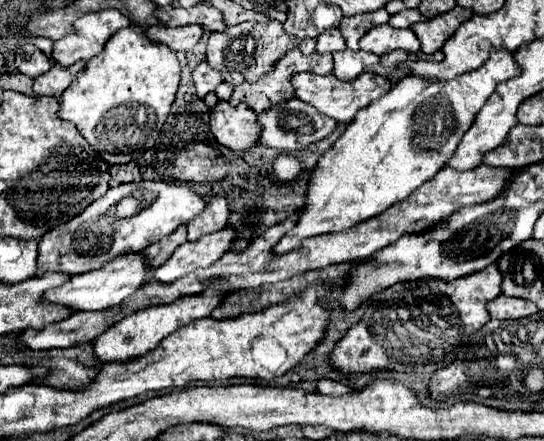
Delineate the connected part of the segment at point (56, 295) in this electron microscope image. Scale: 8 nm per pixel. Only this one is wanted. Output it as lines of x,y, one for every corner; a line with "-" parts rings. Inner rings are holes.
123,254
111,262
107,262
103,268
71,276
69,282
63,286
57,286
53,290
47,290
43,294
43,302
59,304
65,308
73,308
73,312
81,310
107,310
117,304
121,304
127,296
131,296
137,288
141,288
149,278
155,276
155,270
151,270
141,254

